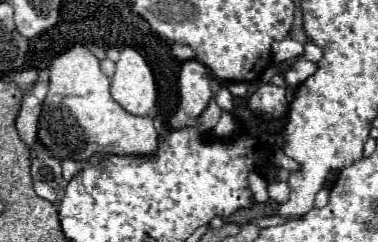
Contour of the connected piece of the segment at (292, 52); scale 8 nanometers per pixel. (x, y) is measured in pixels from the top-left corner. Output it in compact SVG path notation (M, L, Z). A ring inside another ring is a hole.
M287 37L287 39L283 39L283 41L273 43L271 51L273 51L273 61L275 63L283 63L297 59L297 55L303 53L303 45L297 43L297 41L293 41L291 37Z

